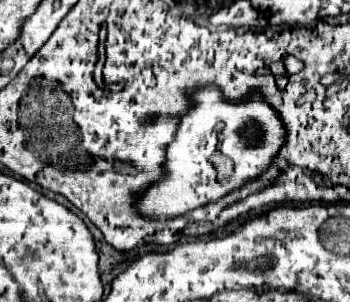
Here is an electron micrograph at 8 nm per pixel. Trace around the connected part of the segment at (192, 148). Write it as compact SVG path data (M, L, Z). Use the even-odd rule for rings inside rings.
M202 84L186 94L192 104L180 116L174 140L166 144L164 174L160 180L144 188L134 200L134 208L148 220L172 220L200 206L218 202L232 190L242 188L250 180L262 176L286 144L286 124L276 108L266 102L262 92L250 92L242 102L230 102L218 84ZM258 124L264 130L264 144L248 148L240 136L242 128Z

